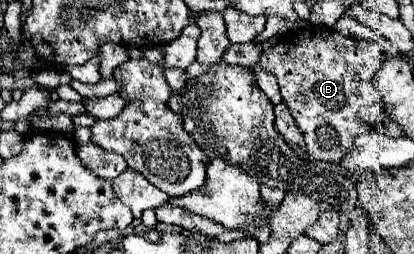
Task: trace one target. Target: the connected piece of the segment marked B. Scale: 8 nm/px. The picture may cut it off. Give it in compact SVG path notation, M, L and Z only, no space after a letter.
M304 27L286 33L274 47L262 51L258 63L254 63L250 71L266 71L276 77L282 101L290 107L300 133L306 137L306 151L316 161L336 163L342 159L342 155L346 155L346 151L350 151L358 135L372 131L372 127L384 117L382 97L374 91L372 77L380 70L386 58L377 42L344 37L326 27Z

